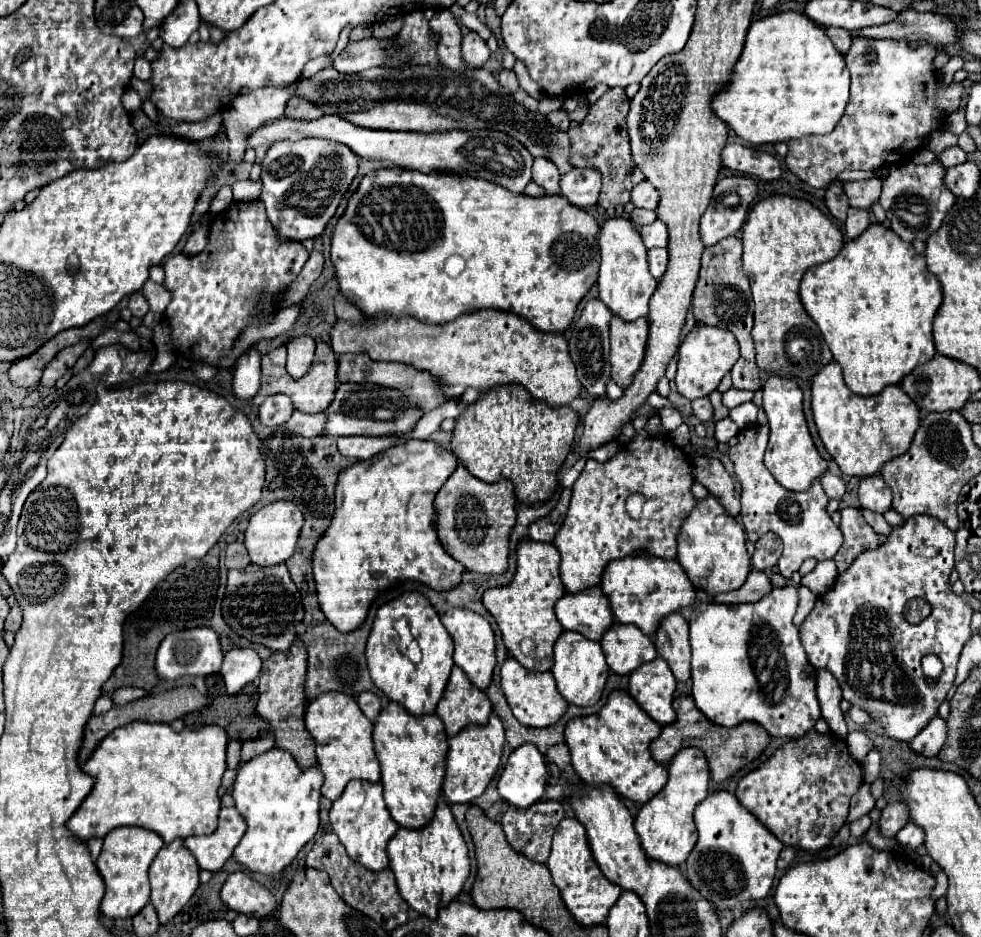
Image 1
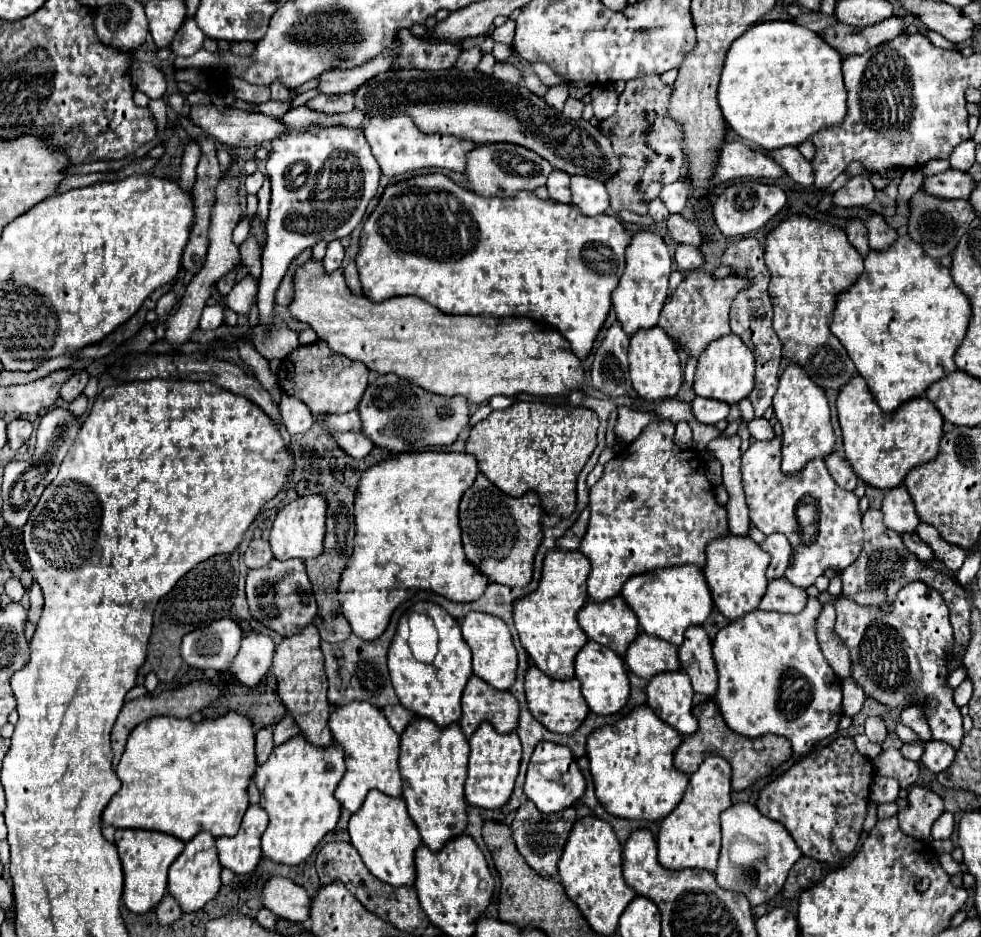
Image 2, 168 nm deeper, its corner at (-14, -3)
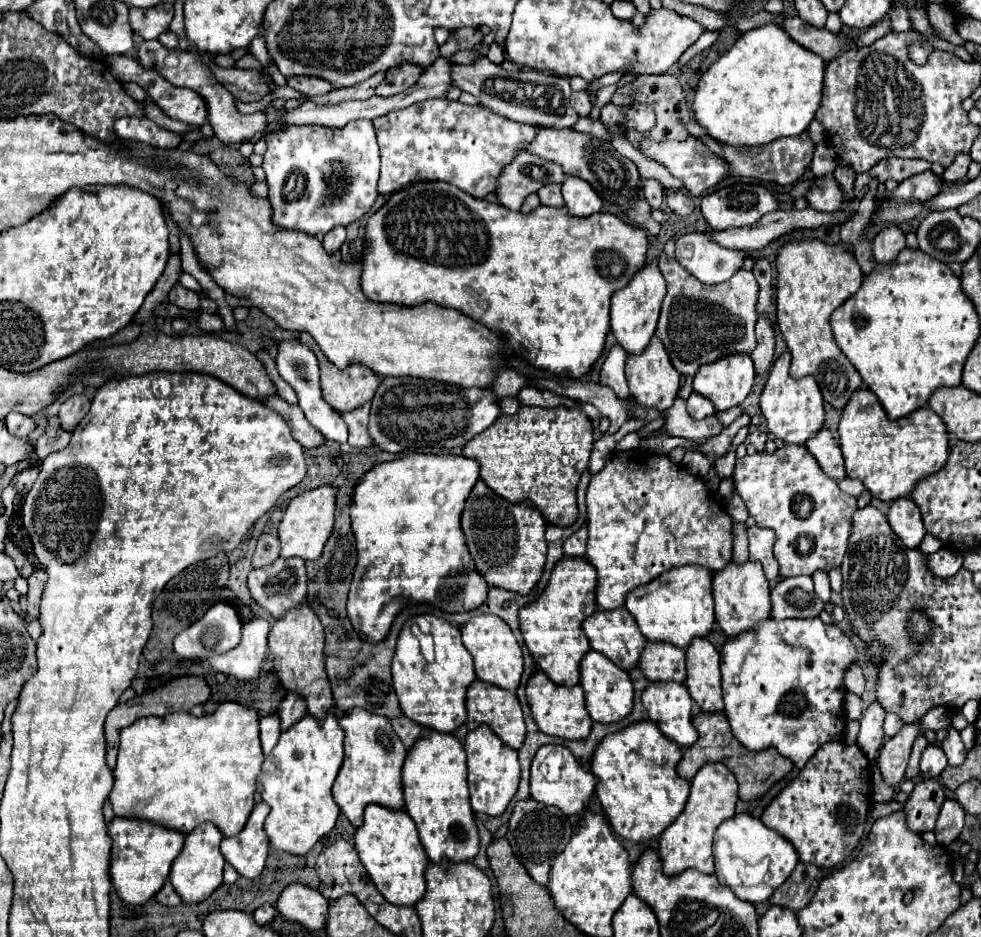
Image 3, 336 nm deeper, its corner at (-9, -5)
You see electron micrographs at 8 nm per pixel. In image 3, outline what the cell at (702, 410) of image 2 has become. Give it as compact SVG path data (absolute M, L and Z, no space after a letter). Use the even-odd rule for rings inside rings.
M691 392L689 400L687 400L687 410L689 410L689 414L691 414L693 418L697 418L697 420L715 414L713 404L711 404L705 396L701 396L701 394L697 394L697 392Z

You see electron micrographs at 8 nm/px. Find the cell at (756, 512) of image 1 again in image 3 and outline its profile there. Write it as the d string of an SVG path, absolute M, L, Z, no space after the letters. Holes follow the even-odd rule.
M785 444L773 454L753 454L737 460L735 466L735 488L739 490L749 514L755 518L759 526L775 530L775 558L779 562L779 574L783 578L789 576L799 576L799 574L813 574L815 570L825 570L829 572L831 568L839 566L845 550L847 550L847 540L851 532L851 516L857 510L857 500L843 490L839 490L837 482L825 476L825 472L819 468L817 460L809 454L805 446L793 446Z

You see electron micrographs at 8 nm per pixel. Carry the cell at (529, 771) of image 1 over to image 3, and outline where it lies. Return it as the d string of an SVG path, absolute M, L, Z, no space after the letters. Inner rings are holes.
M543 746L537 750L531 766L531 796L541 804L557 806L567 816L577 814L587 808L595 792L595 784L597 778L575 760L567 746Z

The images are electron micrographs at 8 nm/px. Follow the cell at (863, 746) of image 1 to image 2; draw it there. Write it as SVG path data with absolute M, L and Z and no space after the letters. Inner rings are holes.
M874 716L874 718L868 718L866 720L866 736L870 738L870 742L874 744L882 744L886 740L886 724L880 716Z

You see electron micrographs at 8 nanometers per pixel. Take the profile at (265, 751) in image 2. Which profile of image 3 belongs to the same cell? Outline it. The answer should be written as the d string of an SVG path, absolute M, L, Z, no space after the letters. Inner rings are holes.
M269 714L269 716L261 718L261 744L263 744L263 754L265 756L273 750L273 746L279 740L279 734L281 734L279 722L281 720L279 720L277 714Z

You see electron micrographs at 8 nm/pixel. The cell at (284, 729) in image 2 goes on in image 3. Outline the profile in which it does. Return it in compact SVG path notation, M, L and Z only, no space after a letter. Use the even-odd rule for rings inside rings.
M287 692L285 700L279 706L279 718L281 718L281 730L287 730L289 726L293 726L295 722L299 722L303 716L307 714L307 704L305 700L295 694L295 692Z

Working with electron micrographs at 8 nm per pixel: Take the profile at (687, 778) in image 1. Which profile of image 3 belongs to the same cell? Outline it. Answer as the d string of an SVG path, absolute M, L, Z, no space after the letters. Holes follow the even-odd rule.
M721 762L705 764L691 780L691 796L677 820L659 836L659 856L663 872L669 876L681 874L687 868L695 868L703 874L713 874L713 834L721 822L735 816L737 804L737 780L729 768Z

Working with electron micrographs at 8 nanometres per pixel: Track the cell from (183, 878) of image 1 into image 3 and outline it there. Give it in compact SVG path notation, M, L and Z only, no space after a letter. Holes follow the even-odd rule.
M199 824L193 832L189 832L185 836L183 852L175 858L175 862L171 866L171 874L169 874L169 880L173 882L177 894L181 896L183 902L189 902L189 904L203 902L223 882L225 858L221 856L221 850L219 850L221 840L223 840L221 830L215 824Z

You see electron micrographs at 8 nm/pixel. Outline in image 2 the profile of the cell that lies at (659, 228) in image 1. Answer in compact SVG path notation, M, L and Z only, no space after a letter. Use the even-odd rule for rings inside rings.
M670 214L668 216L668 238L674 244L690 244L690 246L700 246L704 242L702 232L698 226L690 220L686 220L682 214Z

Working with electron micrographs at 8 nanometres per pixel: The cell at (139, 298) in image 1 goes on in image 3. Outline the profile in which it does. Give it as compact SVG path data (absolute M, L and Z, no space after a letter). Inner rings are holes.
M175 284L175 288L169 292L169 302L183 308L183 310L199 310L201 296L193 290L187 290L181 284Z

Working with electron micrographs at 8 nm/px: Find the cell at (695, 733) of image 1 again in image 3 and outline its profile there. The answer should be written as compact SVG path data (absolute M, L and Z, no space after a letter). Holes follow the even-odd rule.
M699 712L693 718L693 726L699 732L699 740L693 746L685 748L683 758L677 764L677 774L685 780L691 780L703 764L721 762L735 774L735 778L739 782L739 798L753 800L753 798L763 796L775 782L785 778L793 768L793 762L789 758L783 758L781 754L777 754L773 748L753 752L753 750L747 750L743 744L739 744L739 740L731 734L729 720L723 712Z

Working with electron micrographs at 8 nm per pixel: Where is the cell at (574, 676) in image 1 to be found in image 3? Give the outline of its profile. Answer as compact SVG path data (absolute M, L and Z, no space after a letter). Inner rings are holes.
M591 650L581 660L581 686L585 690L585 704L595 722L621 722L633 710L633 684L625 670L613 664L607 656Z

